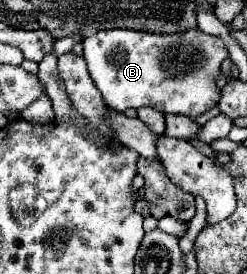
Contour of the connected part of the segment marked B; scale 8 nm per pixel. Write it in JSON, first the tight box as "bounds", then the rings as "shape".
{"bounds":[83,29,229,117],"shape":[[[127,29],[97,31],[83,39],[85,61],[93,83],[107,107],[125,111],[127,107],[153,107],[161,113],[197,117],[217,105],[221,91],[215,87],[219,67],[229,57],[221,39],[191,29],[185,35],[155,35]]]}

